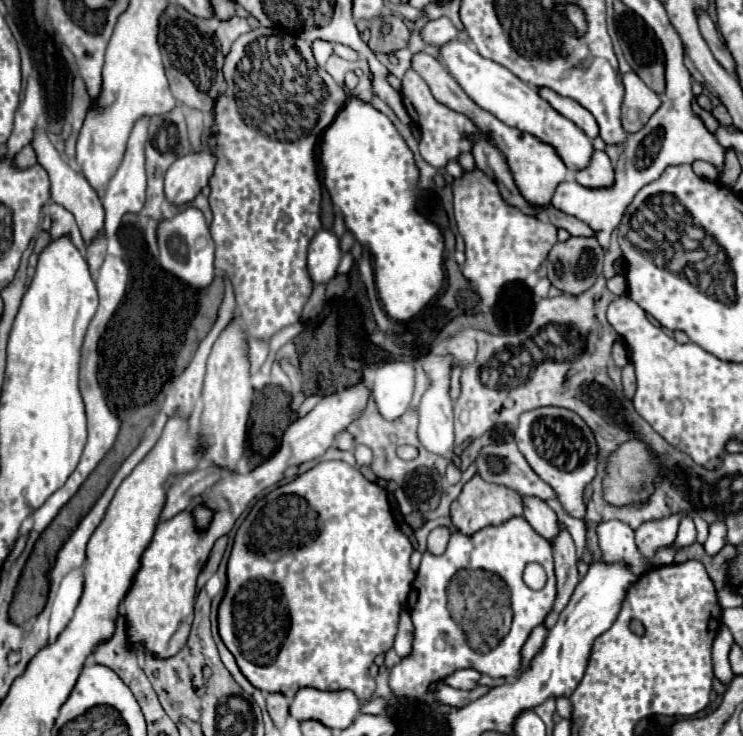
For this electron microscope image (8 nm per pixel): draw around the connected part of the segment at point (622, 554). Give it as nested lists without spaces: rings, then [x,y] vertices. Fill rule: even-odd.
[[[617,520],[605,522],[597,528],[597,536],[599,536],[599,548],[605,562],[625,562],[637,574],[643,574],[647,570],[649,562],[639,556],[633,530],[629,526]]]

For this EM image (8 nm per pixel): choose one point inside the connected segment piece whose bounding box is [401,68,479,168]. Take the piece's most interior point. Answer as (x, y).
(443, 131)

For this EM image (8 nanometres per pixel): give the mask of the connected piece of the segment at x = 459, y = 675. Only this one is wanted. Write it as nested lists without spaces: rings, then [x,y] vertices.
[[[463,668],[463,670],[455,670],[453,674],[445,676],[441,682],[451,686],[451,688],[461,688],[461,690],[469,690],[469,688],[475,688],[477,686],[477,680],[479,680],[479,672],[473,670],[473,668]]]

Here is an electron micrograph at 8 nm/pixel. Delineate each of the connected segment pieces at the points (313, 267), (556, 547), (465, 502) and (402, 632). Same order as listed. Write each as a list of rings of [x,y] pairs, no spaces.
[[[319,230],[309,244],[309,274],[315,284],[329,282],[339,266],[341,248],[333,230]]]
[[[559,524],[559,532],[553,538],[551,546],[553,546],[555,574],[557,574],[557,600],[555,600],[553,610],[559,614],[567,606],[567,602],[579,582],[579,574],[577,574],[577,566],[575,566],[577,564],[575,544],[573,544],[573,538],[567,532],[565,524]]]
[[[475,474],[463,486],[459,500],[451,504],[451,524],[455,530],[471,536],[481,528],[495,524],[495,498],[499,498],[499,486],[485,482]]]
[[[407,612],[401,614],[401,620],[399,620],[399,630],[397,630],[397,636],[395,636],[395,652],[399,654],[399,658],[407,658],[411,654],[411,644],[413,644],[413,622],[411,622],[411,616]]]

